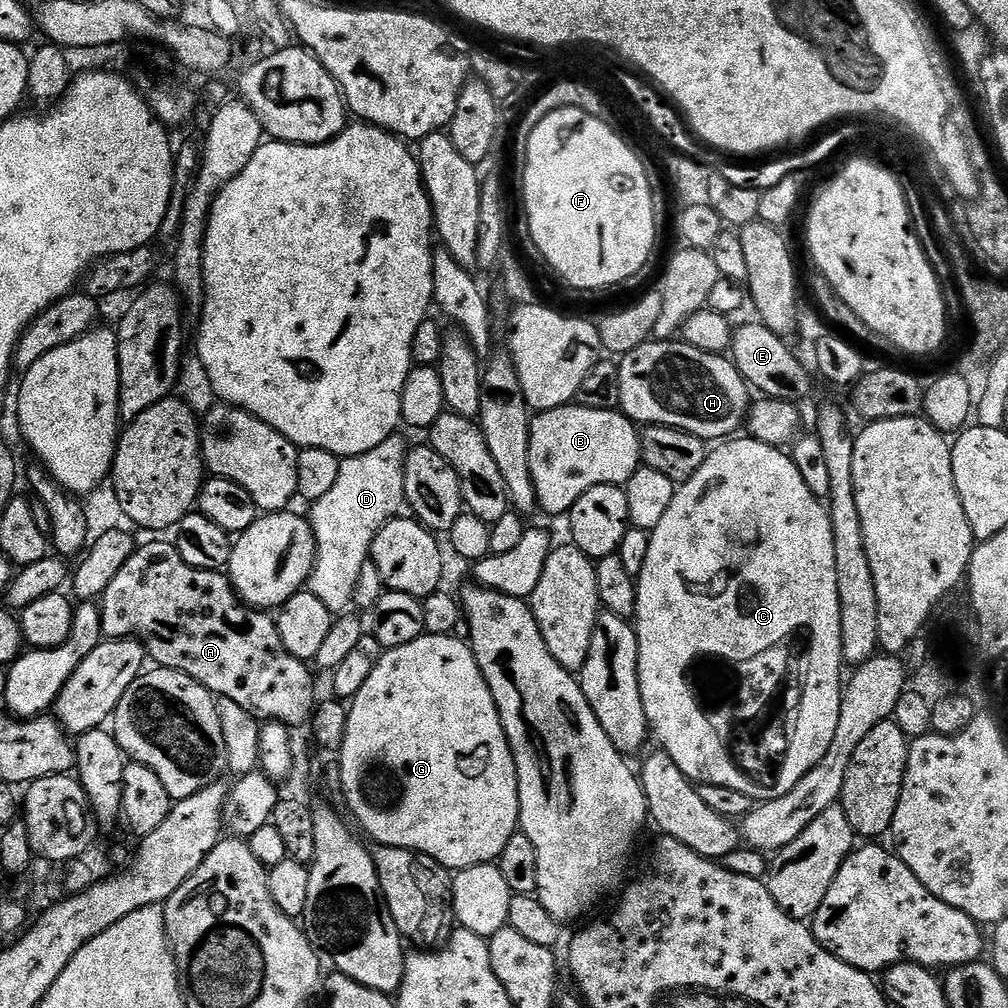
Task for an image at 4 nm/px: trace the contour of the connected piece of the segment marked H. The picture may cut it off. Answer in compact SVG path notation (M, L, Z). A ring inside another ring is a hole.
M653 338L638 346L638 350L630 350L619 365L622 378L619 411L637 425L677 428L706 442L720 442L735 437L748 419L750 385L727 355L706 354L676 338Z

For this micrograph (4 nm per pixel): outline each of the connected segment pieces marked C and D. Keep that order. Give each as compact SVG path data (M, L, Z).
M732 438L719 446L713 447L708 453L708 457L698 466L696 473L683 481L677 487L674 494L674 502L670 502L670 510L666 510L662 522L653 528L648 538L648 549L646 550L646 562L642 566L640 575L635 577L636 582L636 614L634 617L634 627L637 634L637 680L640 683L641 702L645 707L645 716L648 719L648 727L651 735L660 739L659 747L668 753L670 758L674 758L677 766L684 771L684 777L696 784L709 784L710 786L726 786L730 790L739 790L753 798L758 797L758 790L753 784L749 784L739 772L736 772L732 764L729 764L728 756L720 747L720 741L716 740L712 729L708 727L708 721L700 715L696 706L701 702L701 697L694 694L691 684L685 683L683 673L685 664L691 656L696 656L700 652L713 652L716 660L732 660L737 664L750 660L758 655L762 650L769 649L777 641L791 635L798 624L810 624L814 632L819 634L816 641L816 662L813 664L812 676L804 686L800 688L800 701L795 708L795 721L791 725L790 731L793 736L791 755L788 756L788 766L785 771L788 776L801 780L822 758L826 758L826 750L830 750L830 742L834 742L834 733L838 731L838 714L842 710L842 698L844 697L844 673L846 668L843 656L842 626L840 625L840 604L838 594L838 579L835 574L834 558L834 534L832 533L831 518L829 509L822 503L821 497L815 496L806 486L798 466L792 461L791 455L787 451L779 448L771 448L769 444L763 444L751 438Z
M393 434L382 442L382 446L366 450L366 454L343 457L338 482L334 482L334 487L311 505L310 523L316 539L316 561L308 575L306 588L320 601L326 602L333 614L353 607L358 578L365 564L369 563L378 530L382 530L388 520L397 519L401 515L400 507L405 507L404 468L409 451L410 444L400 434Z

